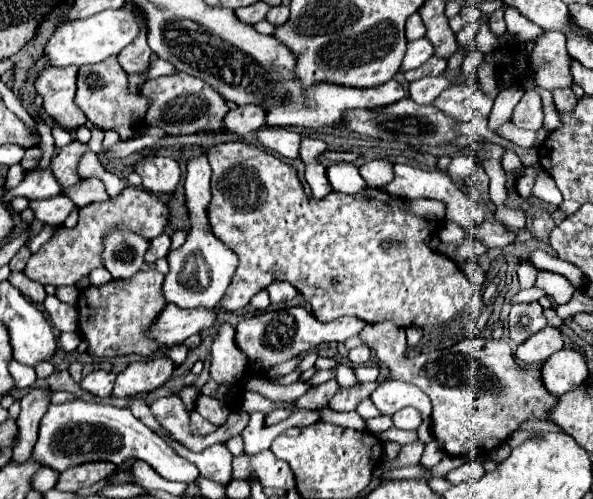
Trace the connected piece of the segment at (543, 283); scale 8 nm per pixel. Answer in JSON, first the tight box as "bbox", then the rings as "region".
{"bbox":[535,270,577,304],"region":[[[543,270],[537,274],[535,288],[543,290],[547,296],[551,296],[555,304],[567,304],[577,290],[565,276],[555,274],[555,272],[543,272]]]}

